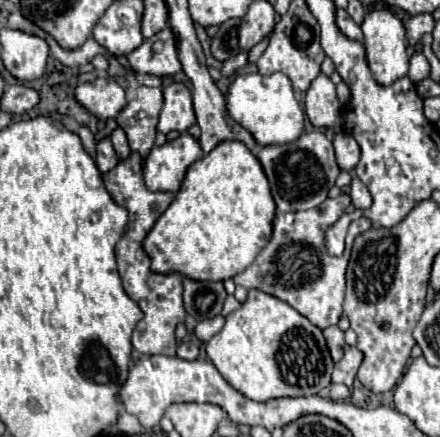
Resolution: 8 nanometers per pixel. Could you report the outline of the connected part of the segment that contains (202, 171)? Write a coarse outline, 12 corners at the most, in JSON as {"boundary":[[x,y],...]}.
{"boundary":[[244,142],[188,168],[146,236],[152,272],[232,278],[272,236]]}

